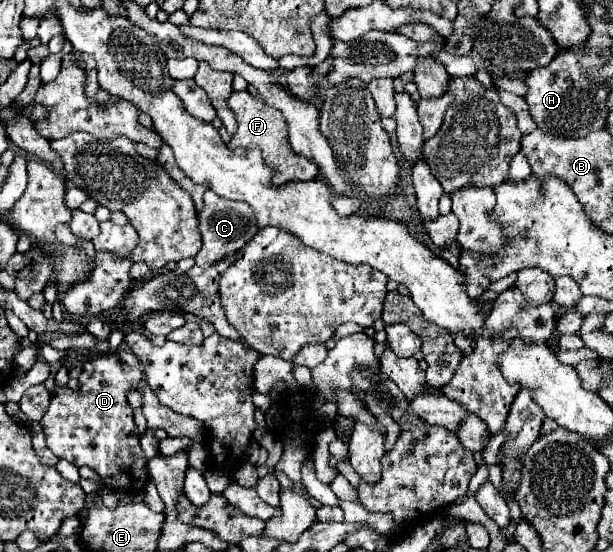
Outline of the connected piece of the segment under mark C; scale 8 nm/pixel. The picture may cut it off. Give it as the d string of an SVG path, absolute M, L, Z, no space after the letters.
M205 194L205 206L201 212L197 212L197 218L199 218L199 230L203 236L203 248L199 250L195 260L197 260L197 266L201 268L207 268L209 264L215 264L223 256L229 256L241 250L259 230L255 224L253 212L247 204L221 198L217 194Z

